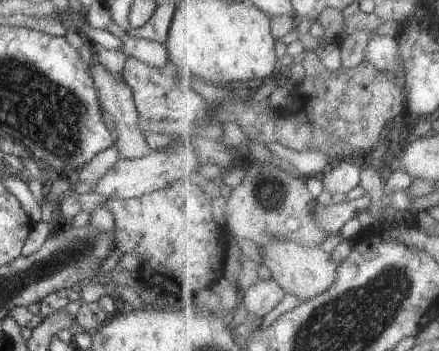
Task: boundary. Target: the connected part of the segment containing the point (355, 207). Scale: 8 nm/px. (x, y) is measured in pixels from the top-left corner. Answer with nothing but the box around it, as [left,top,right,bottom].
[314,194,371,235]

